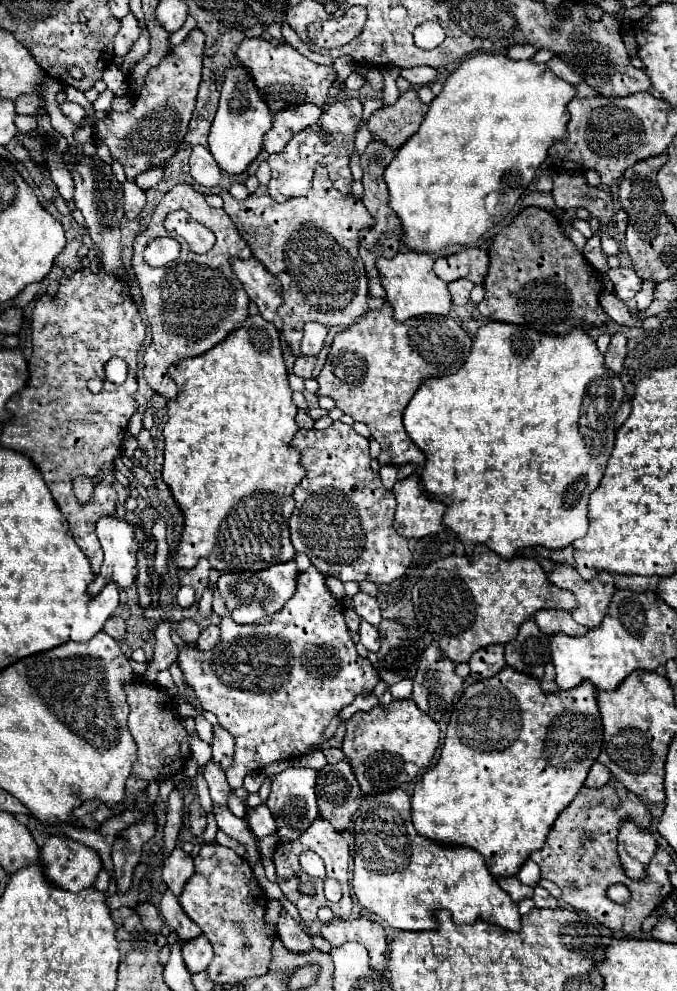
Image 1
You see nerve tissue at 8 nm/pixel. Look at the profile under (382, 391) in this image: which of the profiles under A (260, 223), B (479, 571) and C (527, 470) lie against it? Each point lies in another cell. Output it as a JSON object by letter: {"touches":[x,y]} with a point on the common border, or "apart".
{"A":{"touches":[354,322]},"B":"apart","C":{"touches":[414,394]}}

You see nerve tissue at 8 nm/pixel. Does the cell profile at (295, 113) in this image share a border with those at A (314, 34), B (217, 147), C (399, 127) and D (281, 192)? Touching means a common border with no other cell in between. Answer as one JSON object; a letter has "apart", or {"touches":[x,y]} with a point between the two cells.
{"A":"apart","B":{"touches":[268,130]},"C":"apart","D":{"touches":[298,132]}}

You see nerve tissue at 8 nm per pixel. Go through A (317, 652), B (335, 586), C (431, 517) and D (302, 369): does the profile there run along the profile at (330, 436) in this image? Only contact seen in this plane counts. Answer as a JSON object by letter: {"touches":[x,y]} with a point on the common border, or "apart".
{"A":{"touches":[319,569]},"B":{"touches":[335,577]},"C":{"touches":[394,519]},"D":"apart"}

